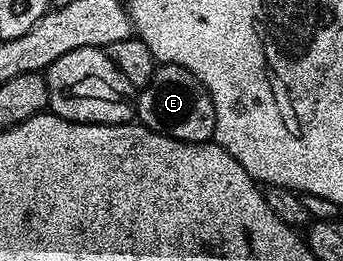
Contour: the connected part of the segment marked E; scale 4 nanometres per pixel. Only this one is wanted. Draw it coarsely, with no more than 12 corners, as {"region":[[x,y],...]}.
{"region":[[161,64],[136,98],[139,124],[195,145],[216,135],[206,87]]}

